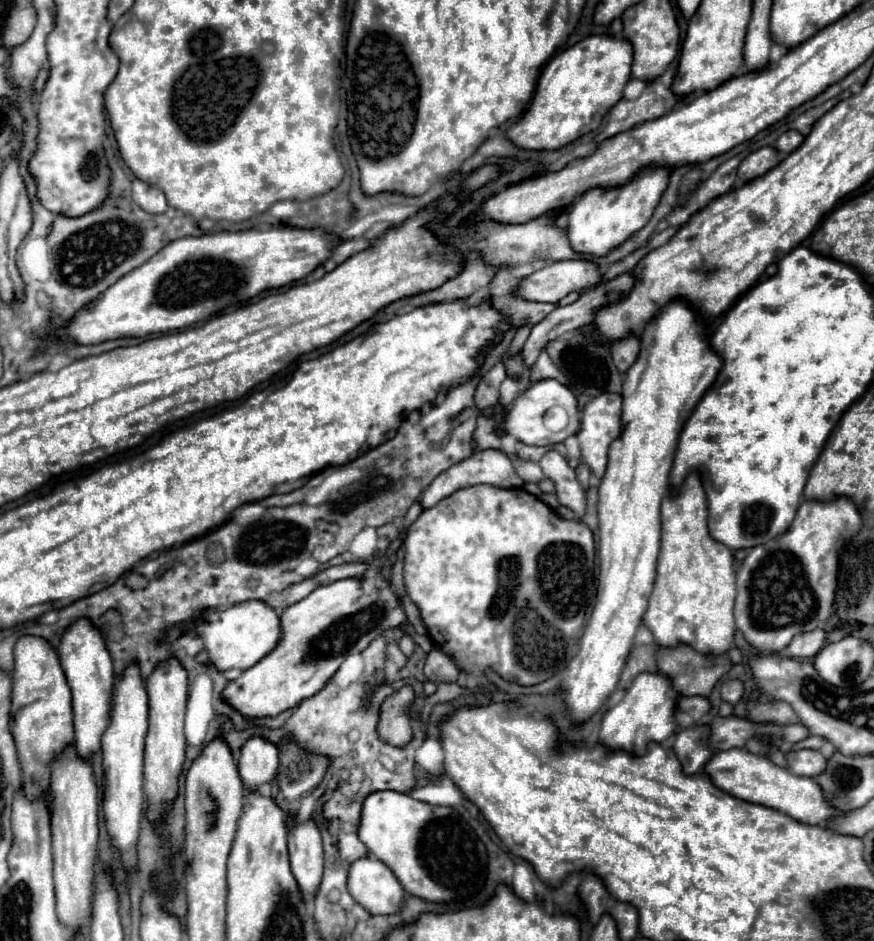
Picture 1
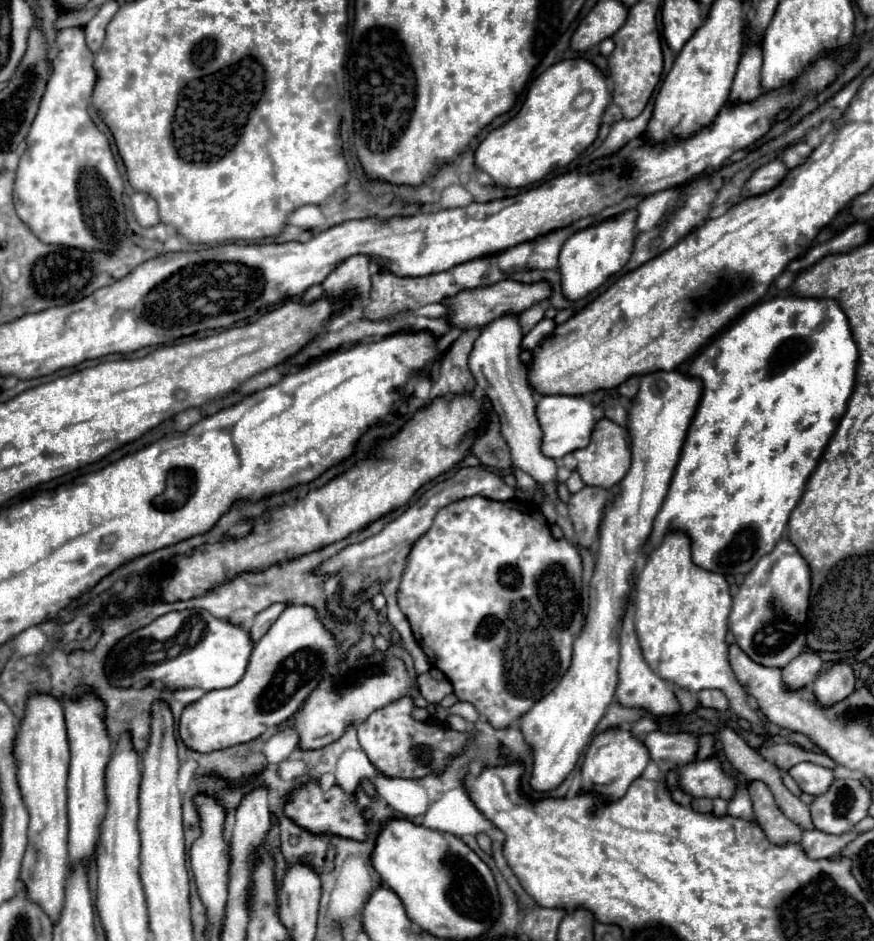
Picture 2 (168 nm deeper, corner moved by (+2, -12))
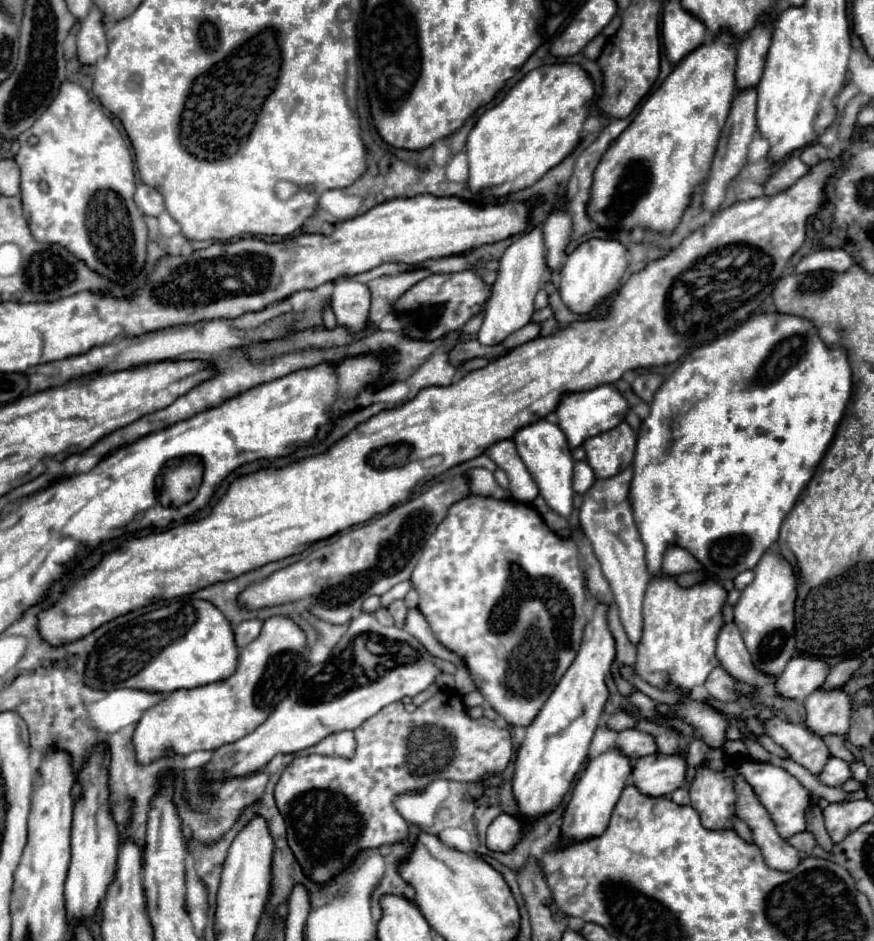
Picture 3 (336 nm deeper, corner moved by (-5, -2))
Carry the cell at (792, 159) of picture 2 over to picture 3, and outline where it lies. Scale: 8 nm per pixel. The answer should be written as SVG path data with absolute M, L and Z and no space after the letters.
M812 143L806 149L802 149L802 153L800 153L800 159L810 167L818 165L820 161L826 161L828 157L830 157L830 151L826 147L822 147L820 143Z

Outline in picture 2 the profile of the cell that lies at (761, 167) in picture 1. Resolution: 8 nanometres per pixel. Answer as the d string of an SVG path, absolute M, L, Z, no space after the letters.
M781 159L769 161L767 165L753 171L753 175L745 181L743 195L761 195L761 193L773 189L773 185L777 185L781 181L781 177L785 177L785 173L787 173L787 167Z

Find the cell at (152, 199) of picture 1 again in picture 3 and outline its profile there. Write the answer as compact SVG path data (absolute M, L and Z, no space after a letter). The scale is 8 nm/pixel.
M144 183L138 185L134 199L136 199L136 205L140 207L140 211L144 215L158 217L164 211L164 197L156 189L152 189L152 187L144 185Z

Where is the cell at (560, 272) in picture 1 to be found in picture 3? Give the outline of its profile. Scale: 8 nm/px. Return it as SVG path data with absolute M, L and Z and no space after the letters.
M474 271L428 275L392 303L392 313L400 319L406 337L414 341L438 341L450 331L458 331L470 317L482 311L488 295L490 289Z

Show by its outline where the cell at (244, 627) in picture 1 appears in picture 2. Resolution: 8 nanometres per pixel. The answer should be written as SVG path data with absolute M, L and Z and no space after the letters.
M173 611L123 637L107 657L105 669L109 681L113 681L117 687L133 687L143 677L149 677L151 683L165 681L167 687L177 685L179 689L225 689L243 679L253 645L255 643L247 629L217 619L209 611Z

